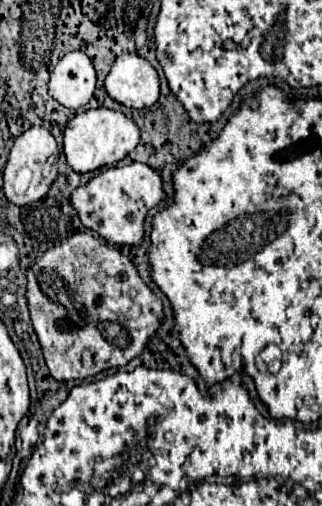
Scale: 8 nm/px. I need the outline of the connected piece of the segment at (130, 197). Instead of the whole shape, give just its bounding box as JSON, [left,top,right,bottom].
[71,163,165,245]

